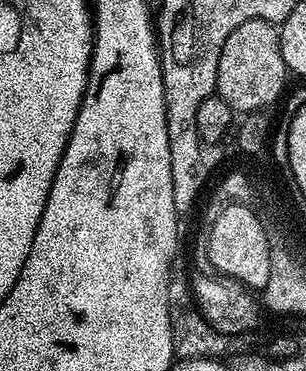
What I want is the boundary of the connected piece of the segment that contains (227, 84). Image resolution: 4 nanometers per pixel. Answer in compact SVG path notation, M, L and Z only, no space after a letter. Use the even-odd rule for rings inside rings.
M271 21L244 22L228 34L218 63L218 86L216 94L235 114L266 110L269 104L283 99L282 87L286 84L288 69L278 41L280 32Z

